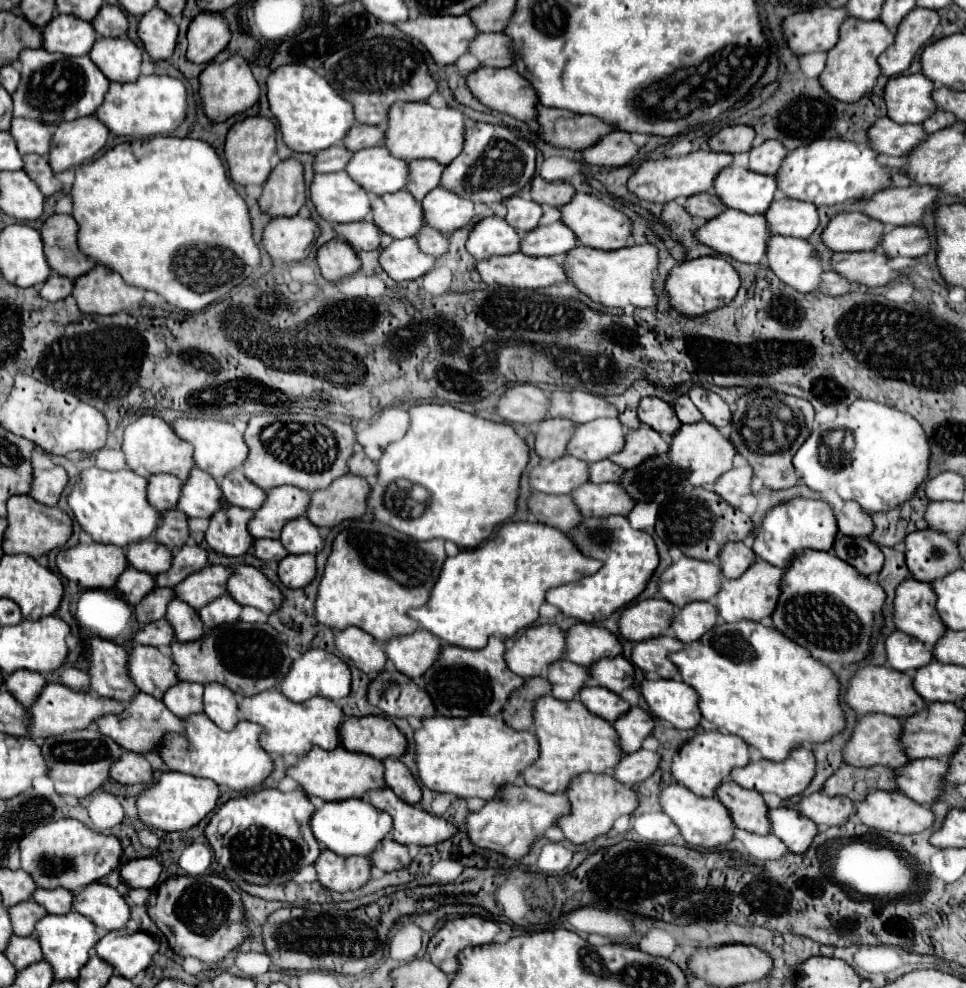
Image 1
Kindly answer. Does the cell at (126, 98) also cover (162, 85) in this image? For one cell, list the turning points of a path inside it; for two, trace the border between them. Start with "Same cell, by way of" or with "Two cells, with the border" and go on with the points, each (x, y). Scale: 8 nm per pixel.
Same cell, by way of (144, 88)

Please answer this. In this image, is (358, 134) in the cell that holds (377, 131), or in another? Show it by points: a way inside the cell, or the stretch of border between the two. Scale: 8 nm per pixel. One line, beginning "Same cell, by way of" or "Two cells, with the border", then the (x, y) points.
Same cell, by way of (368, 135)

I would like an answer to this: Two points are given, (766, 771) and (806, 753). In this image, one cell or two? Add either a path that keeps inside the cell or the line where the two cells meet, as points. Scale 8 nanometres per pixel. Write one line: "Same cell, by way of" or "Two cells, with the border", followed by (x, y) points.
Same cell, by way of (796, 777), (808, 763)

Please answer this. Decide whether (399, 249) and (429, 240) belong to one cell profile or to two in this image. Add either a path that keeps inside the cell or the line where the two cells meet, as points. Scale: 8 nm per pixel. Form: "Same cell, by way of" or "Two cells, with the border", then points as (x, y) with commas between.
Two cells, with the border (416, 237), (417, 243), (420, 245), (421, 251), (424, 251), (426, 252), (426, 254), (432, 255), (433, 257), (437, 257)

